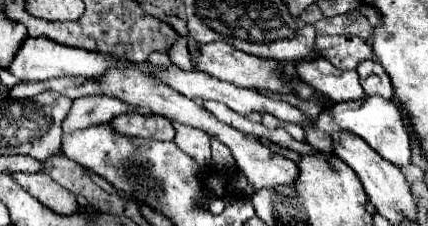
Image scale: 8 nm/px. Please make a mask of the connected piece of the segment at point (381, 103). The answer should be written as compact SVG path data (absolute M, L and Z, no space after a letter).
M365 96L359 98L357 102L337 102L333 108L323 110L319 118L315 120L315 128L321 128L323 132L331 134L335 130L349 130L361 136L379 156L385 160L393 162L395 166L403 168L411 162L411 146L409 146L409 132L403 124L401 112L397 108L397 102L391 98L381 98L381 96Z

